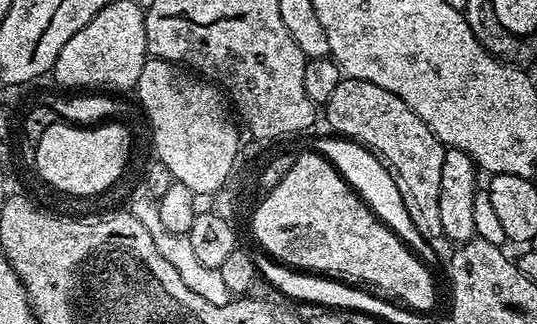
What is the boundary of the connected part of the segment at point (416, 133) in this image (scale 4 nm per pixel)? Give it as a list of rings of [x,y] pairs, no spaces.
[[[347,78],[341,79],[322,112],[328,115],[328,124],[337,137],[355,140],[369,152],[375,152],[380,165],[394,178],[394,186],[398,186],[398,194],[402,194],[402,202],[406,202],[418,234],[430,242],[439,241],[442,217],[438,211],[438,189],[442,187],[442,158],[446,149],[430,126],[426,126],[402,98],[390,94],[390,90],[374,86],[374,82]]]

